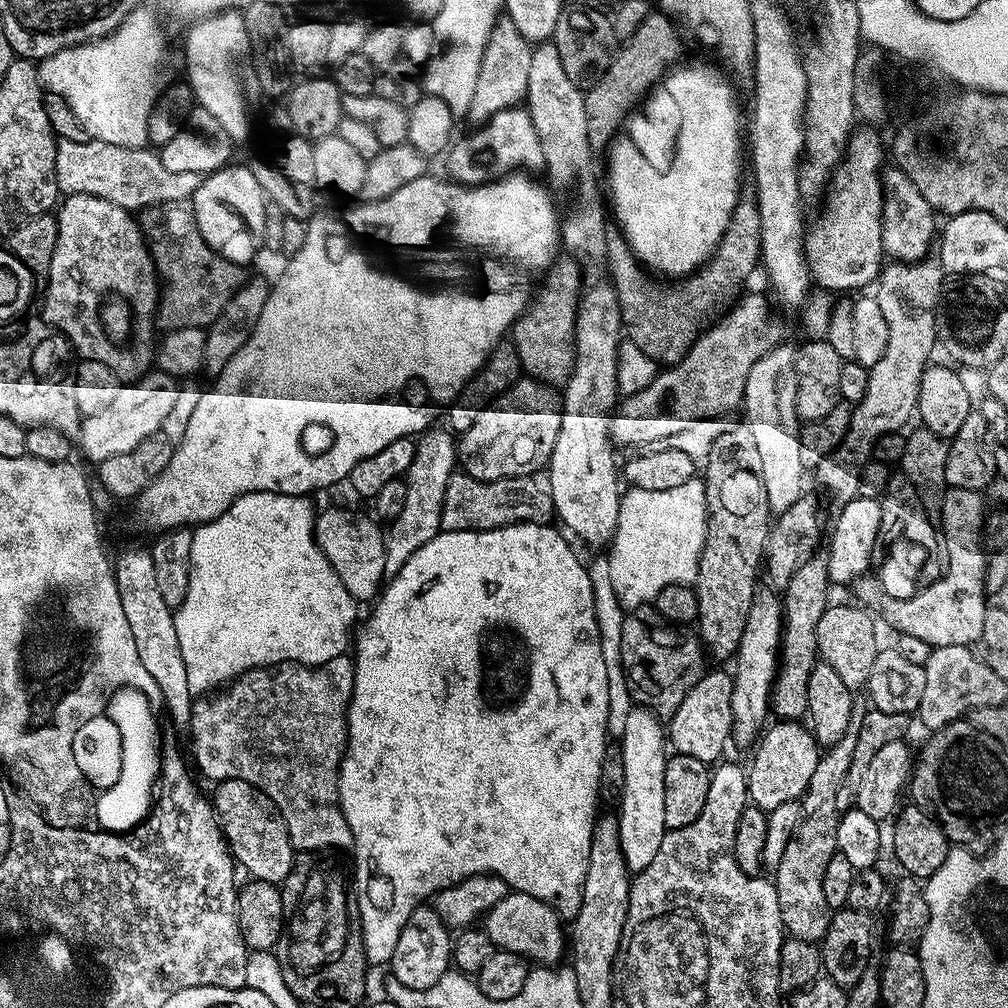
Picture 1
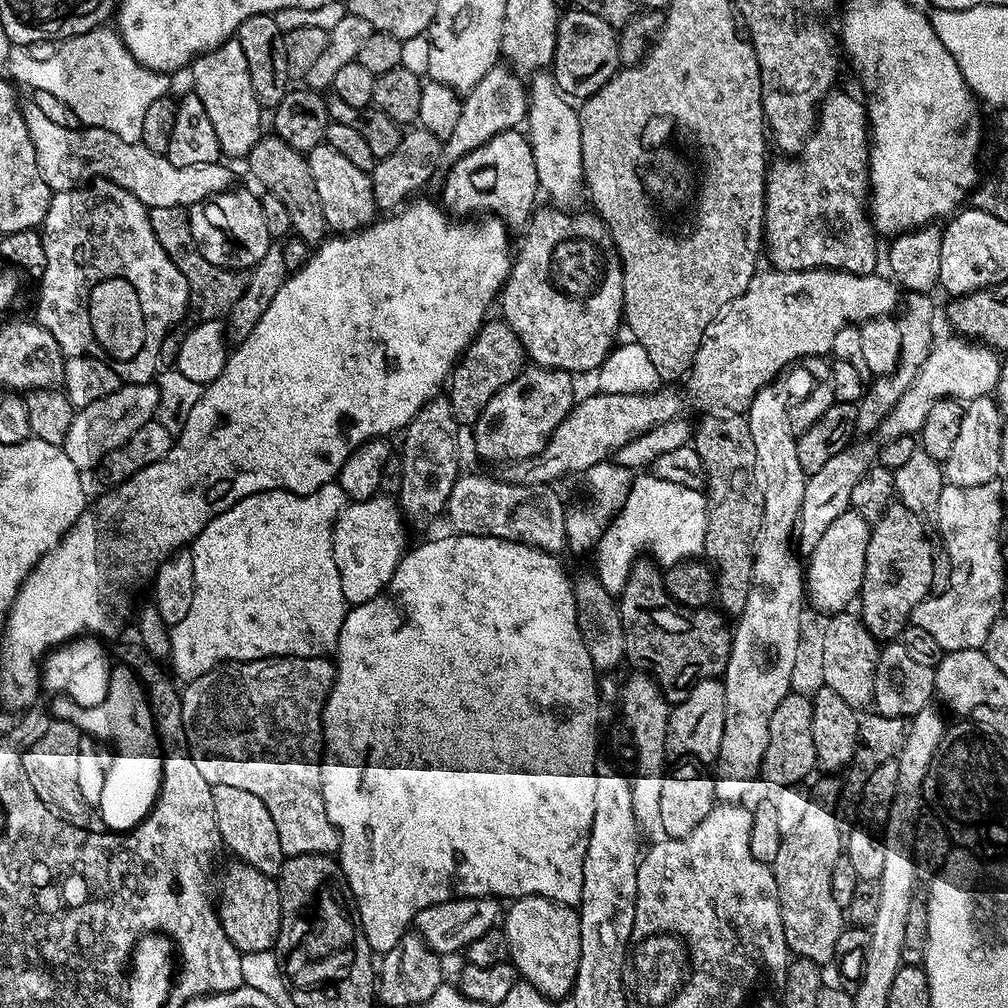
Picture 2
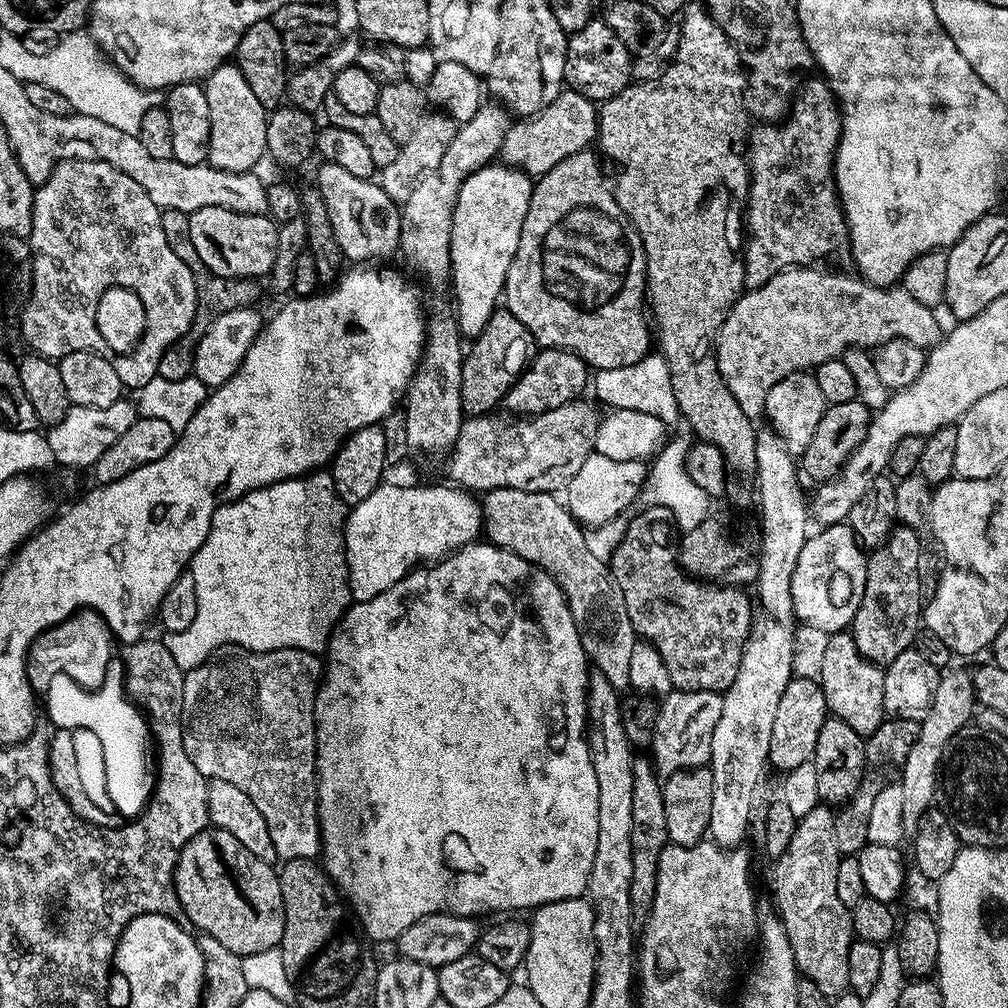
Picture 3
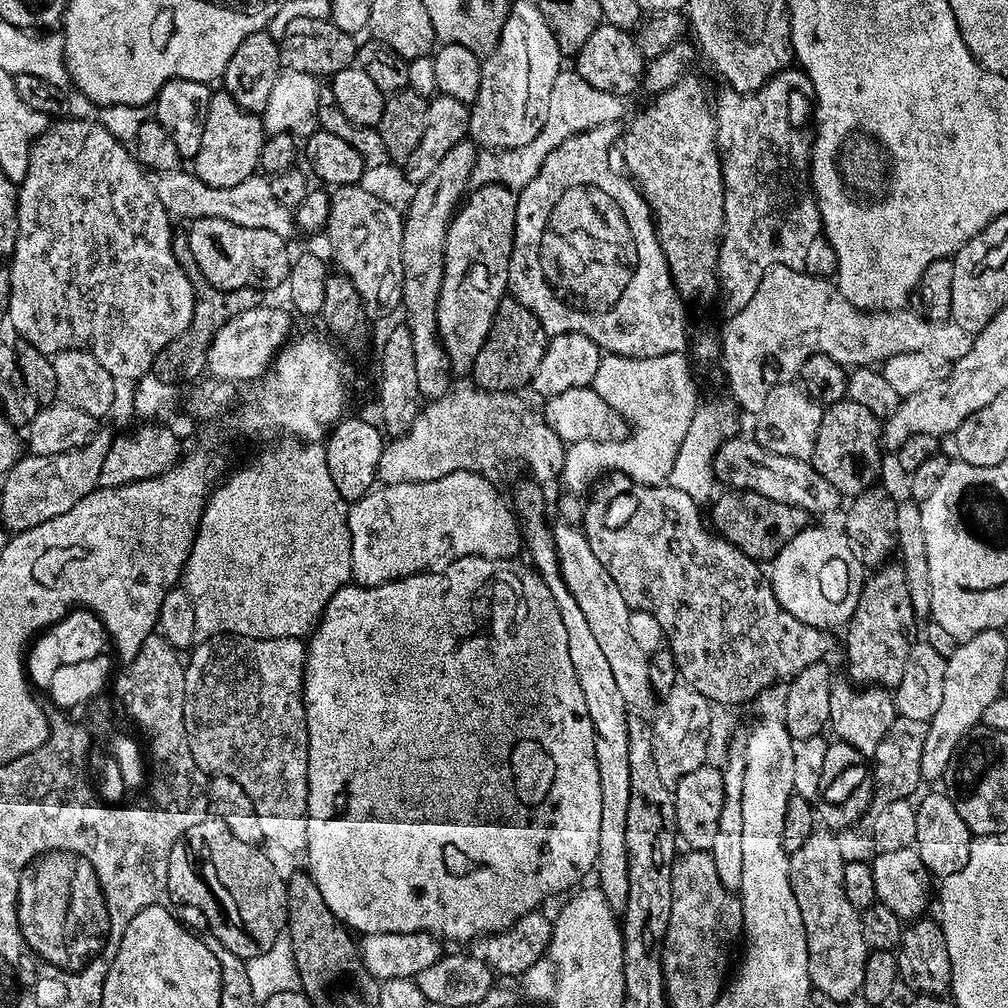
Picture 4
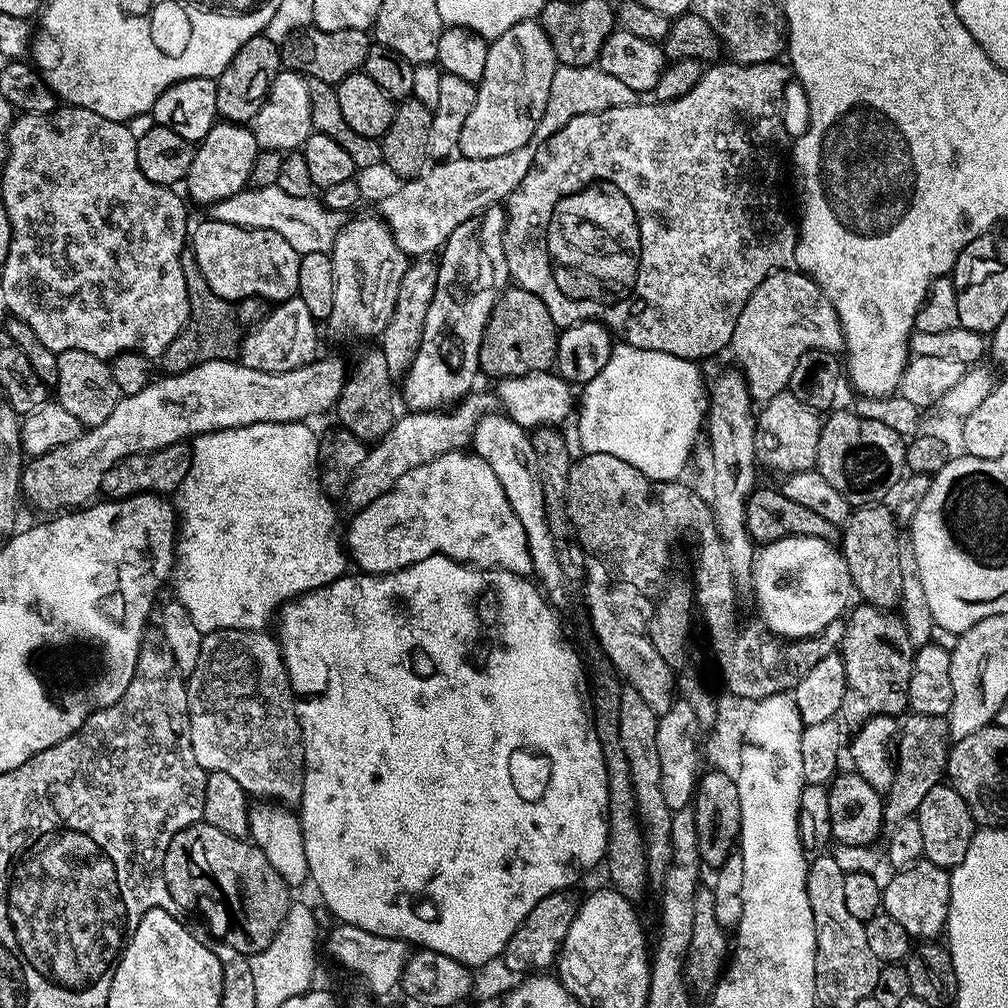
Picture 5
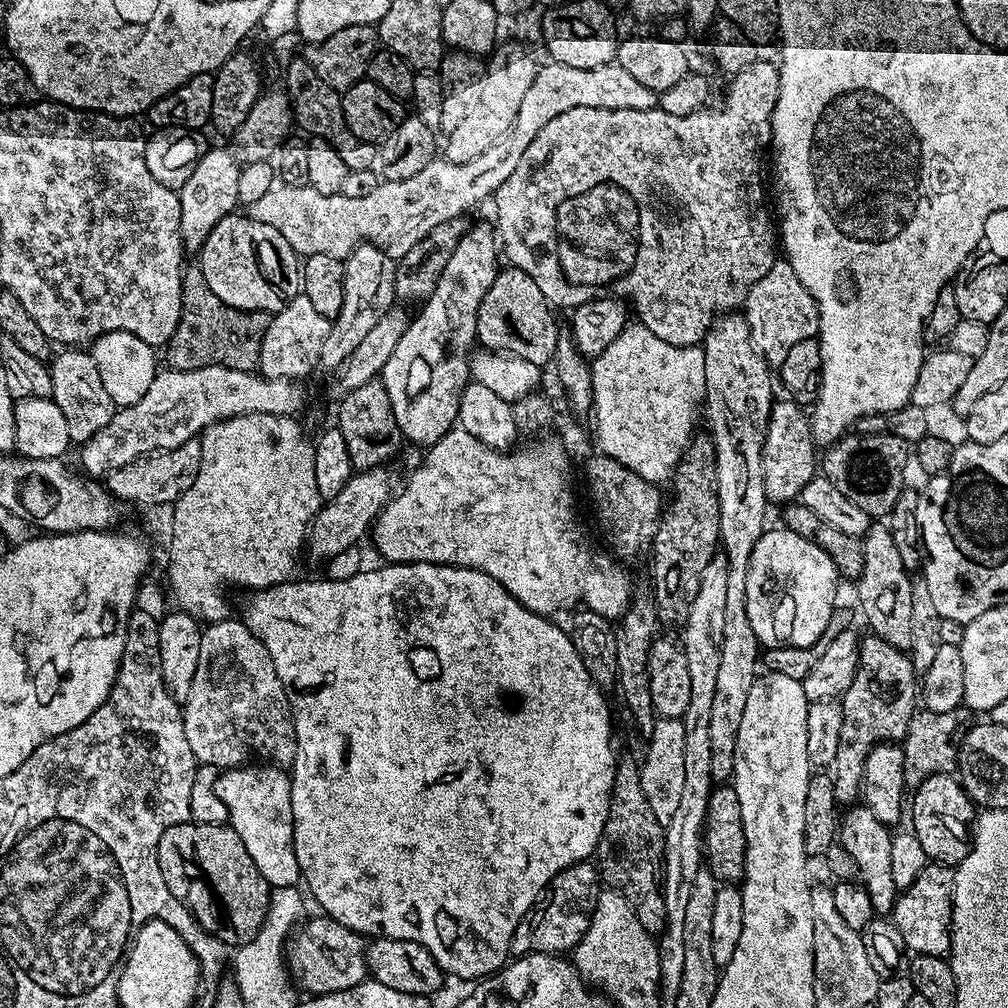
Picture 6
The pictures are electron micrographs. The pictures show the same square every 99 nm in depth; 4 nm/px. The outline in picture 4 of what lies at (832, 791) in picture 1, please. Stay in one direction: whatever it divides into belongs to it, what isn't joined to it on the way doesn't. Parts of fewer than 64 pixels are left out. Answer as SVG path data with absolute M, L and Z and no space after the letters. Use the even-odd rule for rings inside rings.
M814 830L810 838L802 846L802 850L791 853L788 862L790 886L794 898L798 898L799 910L802 913L804 929L807 932L808 977L815 991L826 994L838 1001L849 1000L864 987L864 967L870 951L862 938L860 912L846 899L846 890L842 890L842 870L845 862L842 854L838 854L838 842L835 835L828 830Z

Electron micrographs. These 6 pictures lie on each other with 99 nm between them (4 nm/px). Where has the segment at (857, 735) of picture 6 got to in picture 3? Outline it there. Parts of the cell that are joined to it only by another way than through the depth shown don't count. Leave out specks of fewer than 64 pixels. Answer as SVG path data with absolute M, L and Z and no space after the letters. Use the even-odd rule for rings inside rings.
M897 523L893 527L889 537L884 544L871 549L866 559L866 586L862 590L862 602L858 606L858 614L854 614L850 625L850 631L854 638L854 646L865 656L871 664L886 666L902 654L902 650L913 647L916 636L922 627L922 597L920 594L920 535L915 528L908 528L907 525Z

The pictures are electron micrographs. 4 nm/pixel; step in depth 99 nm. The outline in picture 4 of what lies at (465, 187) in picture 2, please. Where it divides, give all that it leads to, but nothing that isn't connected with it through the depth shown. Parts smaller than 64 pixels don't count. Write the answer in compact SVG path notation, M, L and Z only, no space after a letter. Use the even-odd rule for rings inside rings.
M488 184L477 187L472 193L448 225L444 277L436 307L436 332L448 356L448 367L453 373L464 374L471 373L474 358L478 358L478 350L482 350L482 342L486 342L496 307L505 299L516 225L517 193L513 189Z

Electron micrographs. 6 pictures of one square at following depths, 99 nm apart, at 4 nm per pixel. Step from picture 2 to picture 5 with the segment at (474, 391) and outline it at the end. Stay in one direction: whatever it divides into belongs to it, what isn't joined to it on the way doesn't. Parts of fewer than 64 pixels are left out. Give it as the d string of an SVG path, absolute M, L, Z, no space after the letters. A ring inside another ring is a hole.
M509 287L500 293L500 299L493 306L492 313L488 316L488 324L484 327L484 340L480 344L480 371L485 377L488 375L496 376L495 378L511 378L551 369L556 359L557 339L558 326L550 318L542 301L524 288Z

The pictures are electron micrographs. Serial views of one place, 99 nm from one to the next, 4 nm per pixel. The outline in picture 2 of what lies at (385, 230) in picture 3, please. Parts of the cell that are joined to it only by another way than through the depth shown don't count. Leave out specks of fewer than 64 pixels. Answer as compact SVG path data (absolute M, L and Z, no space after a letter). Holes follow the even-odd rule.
M326 143L314 146L314 150L310 150L306 155L310 174L314 174L314 187L318 189L318 198L322 198L322 214L326 214L326 222L333 233L351 234L359 232L360 229L368 227L377 219L378 209L374 202L372 178L369 173L358 170L358 166L354 166L354 162L350 162L345 155L334 150L334 146Z

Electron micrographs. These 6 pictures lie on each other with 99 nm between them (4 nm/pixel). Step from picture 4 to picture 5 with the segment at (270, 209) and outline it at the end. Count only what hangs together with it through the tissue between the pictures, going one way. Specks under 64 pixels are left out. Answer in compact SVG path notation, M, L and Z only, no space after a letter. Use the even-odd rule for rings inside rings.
M274 184L265 188L248 186L243 192L211 205L210 216L218 222L230 222L243 228L274 230L282 234L282 238L286 238L290 246L294 246L295 252L300 257L319 252L328 254L331 253L334 242L346 223L346 216L343 216L345 214L343 211L325 207L321 201L320 205L314 199L311 195L290 196Z

